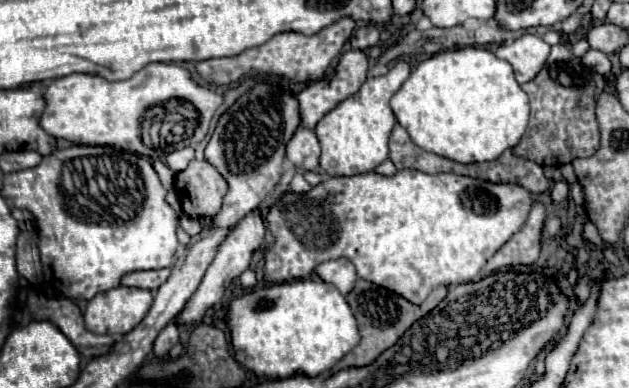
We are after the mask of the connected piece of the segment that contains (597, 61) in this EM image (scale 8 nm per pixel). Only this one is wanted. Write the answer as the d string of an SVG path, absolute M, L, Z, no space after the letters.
M587 50L587 54L583 56L583 64L597 74L609 74L611 72L611 62L609 62L607 54L603 54L599 50Z

